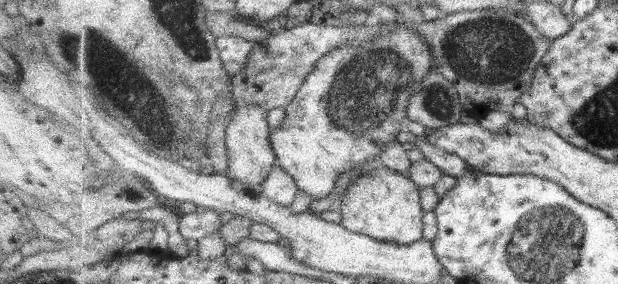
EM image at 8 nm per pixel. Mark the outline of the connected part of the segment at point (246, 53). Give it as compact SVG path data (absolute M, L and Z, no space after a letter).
M239 36L216 38L216 46L227 72L233 76L245 70L249 57L256 51L256 43Z

